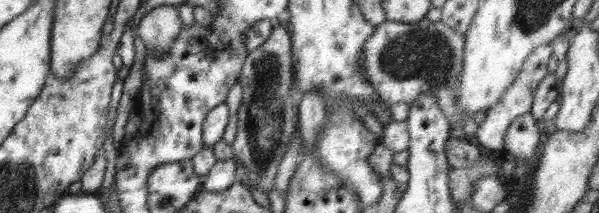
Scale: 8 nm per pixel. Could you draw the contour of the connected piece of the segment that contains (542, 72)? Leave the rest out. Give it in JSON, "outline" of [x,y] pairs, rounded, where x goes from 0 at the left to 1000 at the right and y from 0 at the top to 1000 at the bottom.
{"outline":[[[917,207],[898,216],[891,230],[891,244],[881,258],[871,329],[866,333],[865,357],[858,371],[858,385],[848,404],[848,423],[838,441],[838,460],[831,479],[825,479],[825,498],[818,498],[811,516],[811,549],[805,568],[798,610],[795,610],[795,643],[798,667],[810,695],[818,700],[823,714],[838,714],[841,700],[841,638],[845,638],[845,610],[848,592],[873,535],[886,521],[895,418],[902,394],[902,380],[915,347],[915,286],[922,268],[923,235]]]}

